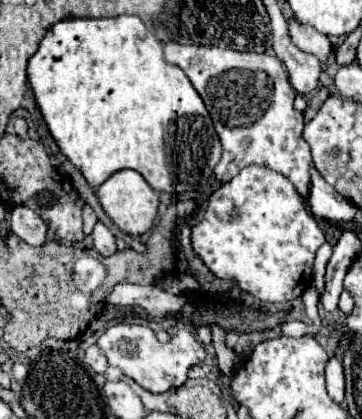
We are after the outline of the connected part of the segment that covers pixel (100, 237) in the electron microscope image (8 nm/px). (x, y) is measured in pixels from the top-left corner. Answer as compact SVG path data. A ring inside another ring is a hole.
M96 223L94 231L92 231L92 239L94 239L94 249L104 255L110 257L112 253L116 253L116 237L110 233L110 229L104 223Z

